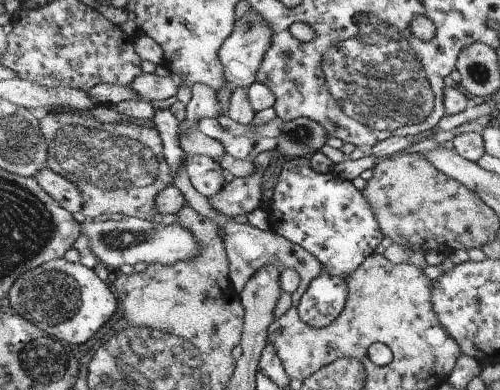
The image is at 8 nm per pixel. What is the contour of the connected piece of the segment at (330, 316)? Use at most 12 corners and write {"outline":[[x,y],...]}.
{"outline":[[286,159],[269,231],[320,273],[296,313],[326,327],[383,235],[361,191]]}

